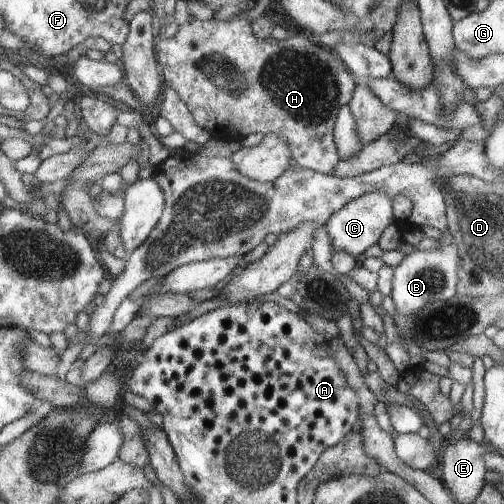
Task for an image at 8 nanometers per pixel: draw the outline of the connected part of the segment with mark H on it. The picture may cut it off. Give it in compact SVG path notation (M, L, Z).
M238 13L229 20L210 19L208 21L196 20L193 18L189 23L183 24L178 28L178 31L173 38L165 38L164 36L158 38L156 43L156 52L158 61L162 66L162 78L167 86L172 86L179 92L181 100L187 104L193 118L197 120L199 126L203 126L207 132L211 132L211 136L218 140L241 142L245 136L249 134L261 132L263 135L281 134L289 146L291 146L291 158L297 164L301 164L303 168L311 168L315 172L333 175L337 164L339 164L340 154L338 151L338 144L334 137L335 123L339 116L339 110L343 106L348 105L357 89L357 77L350 71L348 65L342 61L342 58L331 49L322 44L315 44L313 40L309 40L309 34L298 32L287 36L286 39L278 41L271 38L259 38L254 32L252 22L248 22L242 13Z

